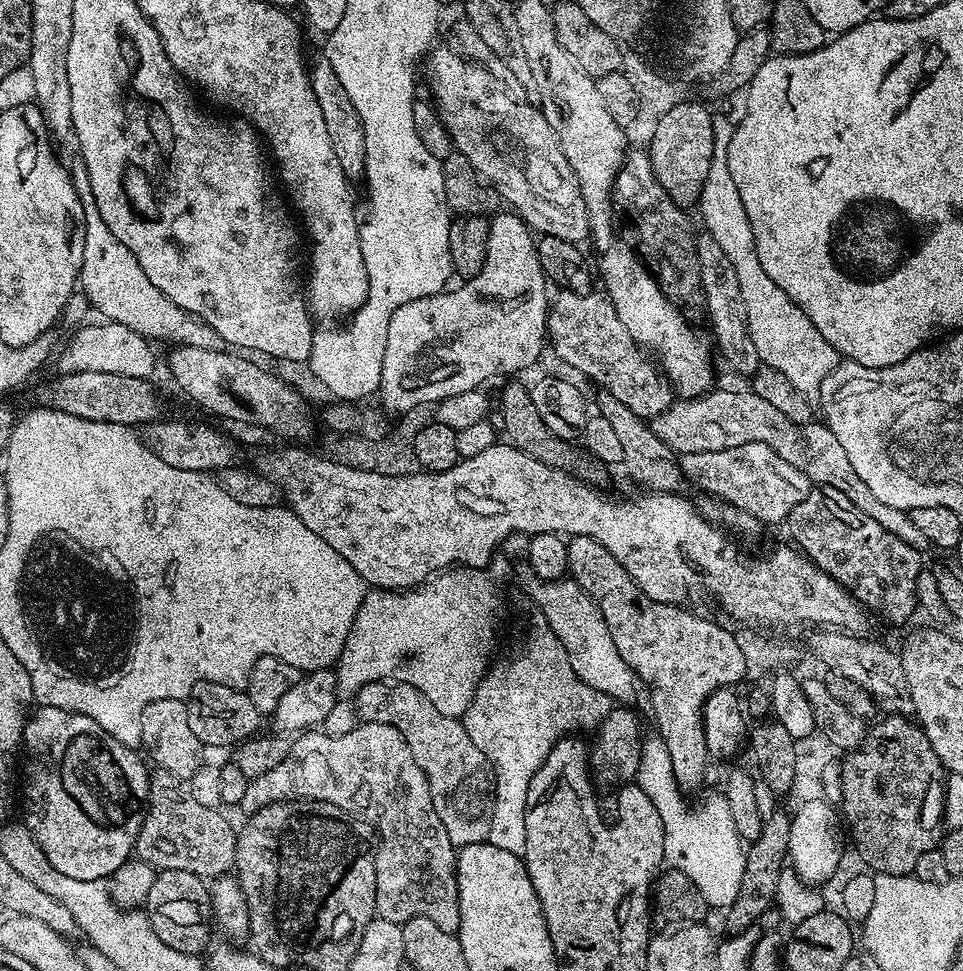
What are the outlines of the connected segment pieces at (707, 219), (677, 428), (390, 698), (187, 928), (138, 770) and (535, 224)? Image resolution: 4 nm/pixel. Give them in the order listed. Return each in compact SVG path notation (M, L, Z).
M713 115L714 158L710 166L710 174L706 174L706 186L702 186L698 213L703 231L709 232L722 246L726 258L734 265L738 273L738 287L742 290L742 302L746 305L746 322L750 330L750 342L758 350L761 364L778 370L809 400L816 402L820 398L820 387L826 378L835 370L842 357L840 353L818 334L818 326L802 314L802 310L785 292L762 270L762 262L758 262L758 250L754 246L754 230L750 230L750 218L746 218L746 206L742 206L742 197L734 186L734 177L728 169L728 147L732 137L733 121L726 117Z
M713 390L695 398L680 398L662 414L658 414L651 421L650 427L661 442L672 449L673 453L685 452L709 452L710 450L730 450L734 446L746 446L750 442L758 442L770 446L790 466L796 466L806 474L813 485L822 488L833 488L836 492L844 492L862 514L874 518L882 530L890 530L894 538L902 538L902 542L924 544L922 534L918 534L914 524L910 522L907 512L898 510L894 506L886 506L884 502L878 502L870 490L866 490L866 482L858 478L854 468L850 466L850 458L846 458L846 450L834 438L834 434L823 422L811 424L799 424L790 422L770 402L758 398L750 390L744 392L719 392Z
M381 682L367 684L356 696L349 700L337 699L335 706L326 714L322 730L328 736L350 734L359 724L389 724L406 738L406 746L410 746L410 754L414 754L414 762L426 774L426 782L430 790L430 798L438 818L442 818L442 826L446 826L446 834L450 834L450 842L457 849L465 848L471 844L485 843L490 834L490 818L492 817L492 797L494 795L494 773L492 763L470 742L470 734L466 734L463 723L457 717L438 714L430 702L430 698L423 696L412 684L397 684L395 682Z
M186 870L157 871L154 886L150 886L146 913L154 932L166 945L174 946L174 950L200 954L204 947L209 947L212 928L214 932L212 894L209 885L201 877Z
M40 706L27 717L24 726L22 764L23 760L22 823L29 828L43 854L55 870L67 877L107 881L133 855L138 830L144 821L150 775L145 757L135 748L122 746L118 738L106 734L106 730L102 730L94 718L86 718L86 714Z
M433 47L427 53L427 60L428 84L432 87L433 96L431 99L440 114L440 121L450 134L453 149L467 158L470 166L474 166L474 170L500 193L501 201L522 217L533 233L562 238L574 245L579 245L580 240L587 241L590 236L588 211L582 198L582 190L578 186L578 178L574 170L570 170L570 162L566 162L566 154L562 154L558 138L554 130L550 130L550 122L546 122L539 107L532 105L531 108L530 105L516 100L520 98L515 95L498 90L495 78L485 67L465 58L451 47Z

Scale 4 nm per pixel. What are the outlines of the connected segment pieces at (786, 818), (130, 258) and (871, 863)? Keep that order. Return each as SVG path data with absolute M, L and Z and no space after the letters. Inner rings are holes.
M778 810L763 821L761 834L747 845L745 851L745 869L738 896L732 906L727 909L728 924L732 930L741 930L757 923L760 915L769 907L773 907L778 890L779 874L786 867L788 843L790 842L790 826L792 816Z
M97 223L85 233L79 285L89 302L103 315L103 319L126 326L145 339L168 342L170 346L194 346L202 350L219 351L222 342L217 331L203 324L195 316L171 302L146 277L146 272L134 258L134 254L109 232L109 228Z
M888 714L883 719L873 732L871 729L871 739L860 747L851 749L845 755L848 757L845 758L844 765L839 765L838 800L839 803L844 803L842 820L846 825L847 835L848 832L852 835L852 844L856 847L861 862L865 864L861 865L876 874L906 876L915 873L918 858L937 848L942 839L942 829L945 827L946 769L938 754L934 754L934 746L930 746L919 723L911 719L908 721L908 718L900 714Z

